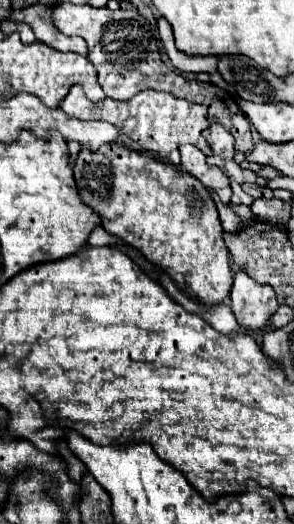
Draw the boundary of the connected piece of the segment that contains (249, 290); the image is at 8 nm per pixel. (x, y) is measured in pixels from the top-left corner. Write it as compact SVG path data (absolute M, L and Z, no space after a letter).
M238 270L230 290L230 306L240 326L258 330L268 324L270 316L278 308L278 300L270 284L260 284L244 270Z

